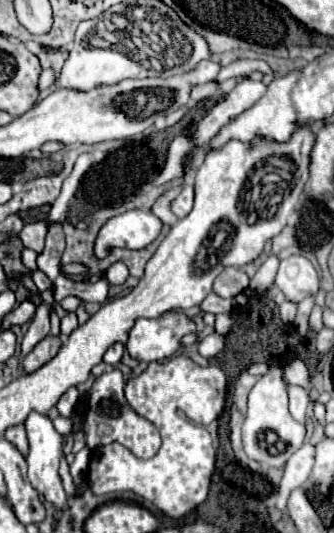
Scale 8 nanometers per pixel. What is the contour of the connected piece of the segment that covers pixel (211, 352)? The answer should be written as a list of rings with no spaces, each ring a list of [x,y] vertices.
[[[211,333],[211,335],[207,335],[205,339],[201,339],[199,341],[199,353],[203,355],[203,357],[215,357],[221,349],[223,349],[223,335],[219,335],[219,333]]]

